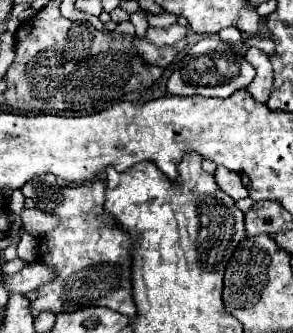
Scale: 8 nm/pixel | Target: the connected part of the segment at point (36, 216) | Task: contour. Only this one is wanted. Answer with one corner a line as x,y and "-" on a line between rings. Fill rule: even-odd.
25,208
21,214
21,222
23,222
23,228
35,238
43,238
45,232
55,230
59,224
59,220
55,216
41,212
37,208

